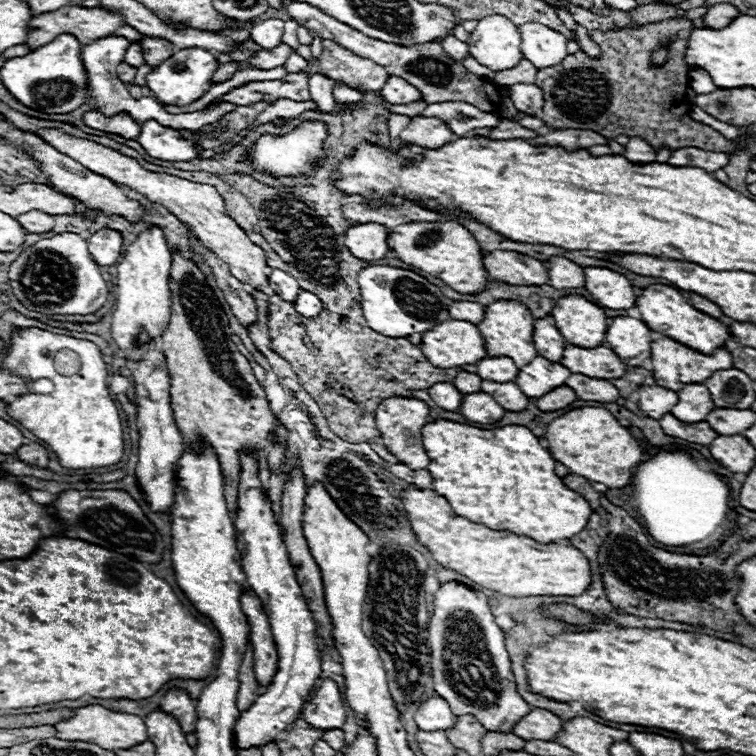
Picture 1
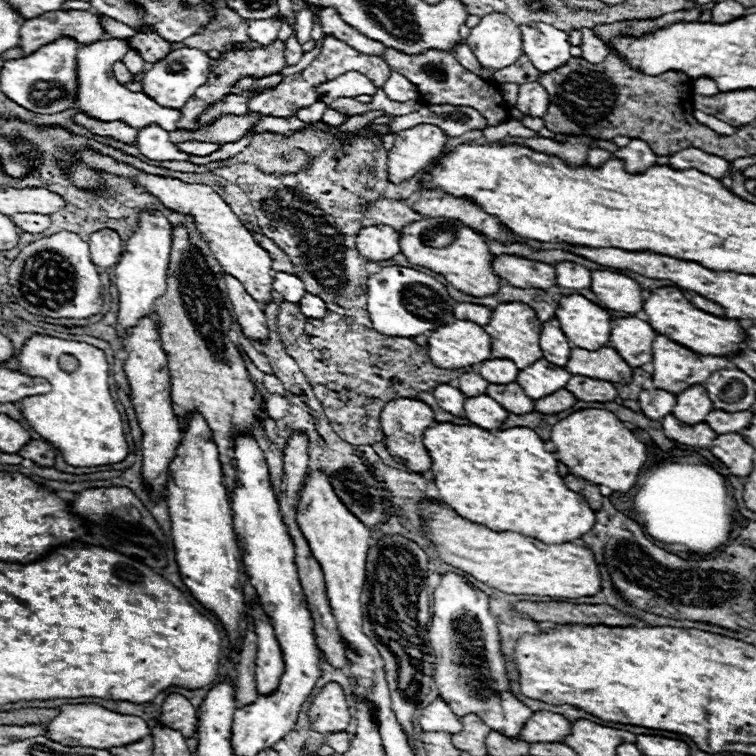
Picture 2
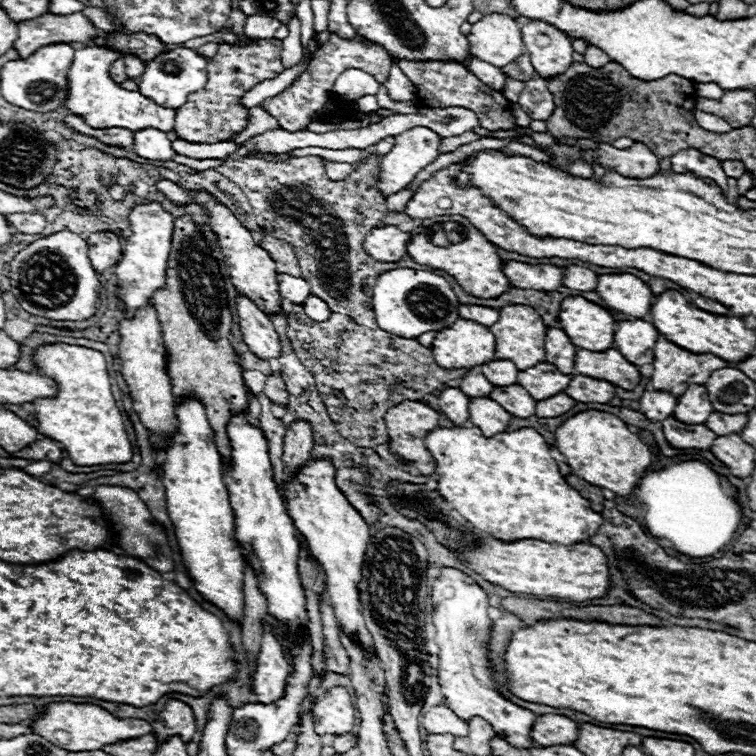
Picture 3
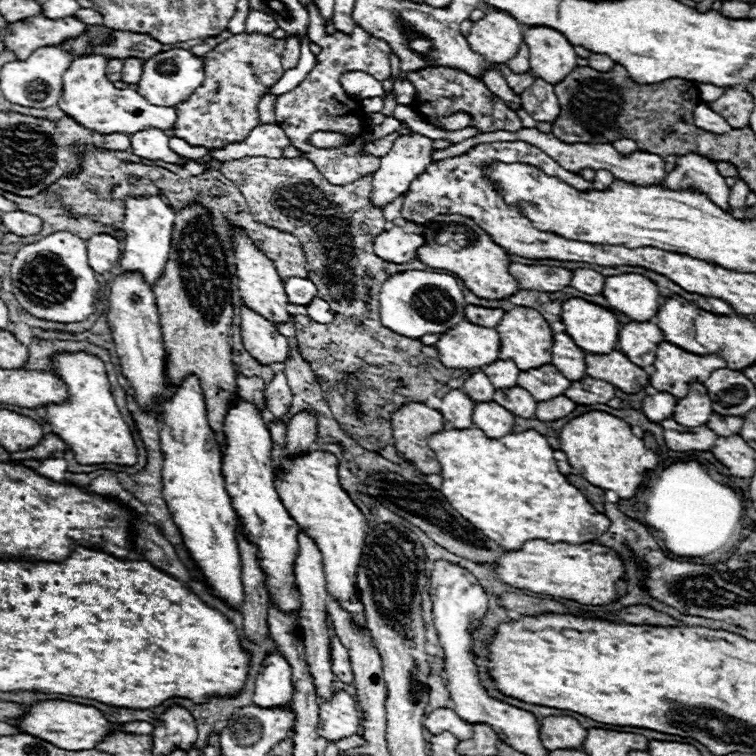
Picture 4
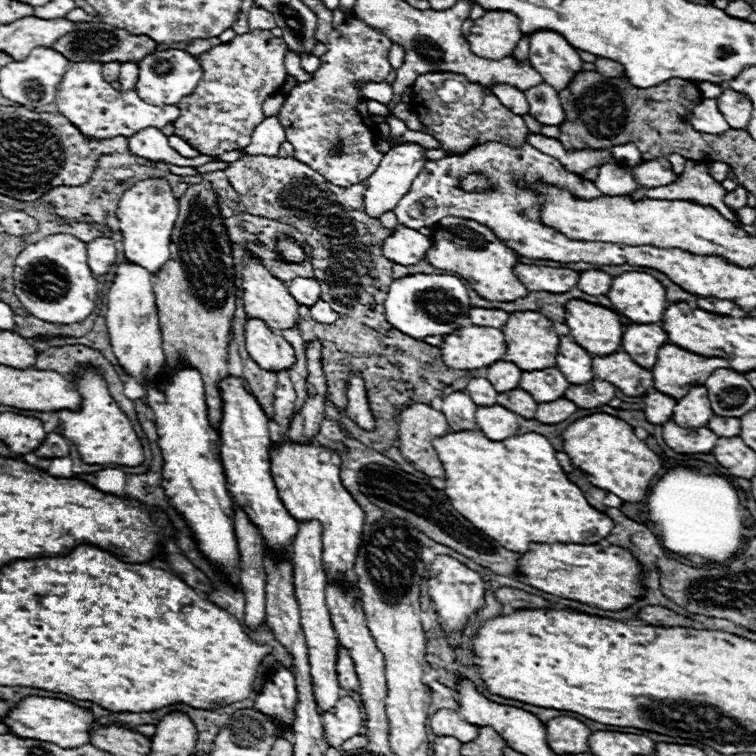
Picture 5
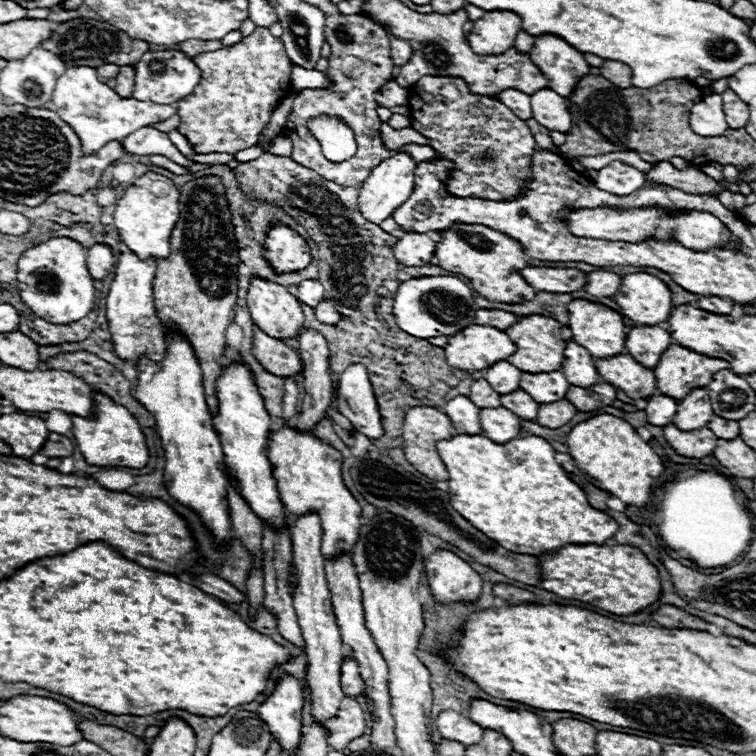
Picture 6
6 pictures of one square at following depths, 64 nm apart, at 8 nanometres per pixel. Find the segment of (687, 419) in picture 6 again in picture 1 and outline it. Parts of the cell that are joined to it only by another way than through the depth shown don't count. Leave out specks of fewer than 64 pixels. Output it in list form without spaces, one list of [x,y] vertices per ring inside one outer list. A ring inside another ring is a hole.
[[[686,384],[678,392],[678,404],[672,408],[672,414],[680,422],[704,422],[708,412],[712,412],[716,406],[710,400],[710,392],[706,392],[704,384]]]

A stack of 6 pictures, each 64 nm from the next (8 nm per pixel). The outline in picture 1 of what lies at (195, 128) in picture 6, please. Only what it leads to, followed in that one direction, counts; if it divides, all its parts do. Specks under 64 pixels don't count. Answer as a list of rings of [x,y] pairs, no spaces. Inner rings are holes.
[[[278,44],[278,48],[272,48],[272,50],[262,48],[262,52],[254,52],[254,56],[246,60],[246,64],[258,70],[272,70],[282,66],[288,56],[290,56],[290,46]],[[236,60],[226,62],[226,64],[220,64],[218,66],[218,72],[214,72],[214,84],[220,84],[220,82],[230,80],[238,70],[240,70],[240,62],[236,62]]]

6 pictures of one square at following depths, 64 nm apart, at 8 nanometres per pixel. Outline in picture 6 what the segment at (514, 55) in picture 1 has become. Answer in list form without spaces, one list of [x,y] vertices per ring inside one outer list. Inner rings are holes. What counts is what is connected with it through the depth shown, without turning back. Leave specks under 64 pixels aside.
[[[510,10],[484,12],[480,20],[474,22],[468,34],[470,48],[476,54],[502,54],[514,46],[516,34],[520,32],[520,16]]]

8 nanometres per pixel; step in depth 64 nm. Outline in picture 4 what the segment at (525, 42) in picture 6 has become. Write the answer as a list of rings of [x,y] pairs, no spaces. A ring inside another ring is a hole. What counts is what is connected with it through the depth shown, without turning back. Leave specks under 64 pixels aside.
[[[522,44],[522,48],[518,50],[518,56],[514,60],[510,60],[508,66],[514,72],[528,72],[530,70],[530,66],[528,66],[528,46],[526,44]]]

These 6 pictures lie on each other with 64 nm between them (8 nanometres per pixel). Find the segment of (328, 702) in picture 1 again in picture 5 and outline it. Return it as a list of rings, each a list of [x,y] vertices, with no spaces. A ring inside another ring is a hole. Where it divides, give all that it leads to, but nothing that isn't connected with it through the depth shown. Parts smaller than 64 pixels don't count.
[[[342,696],[336,706],[322,714],[324,738],[330,746],[340,748],[348,738],[362,732],[362,714],[350,696]]]

